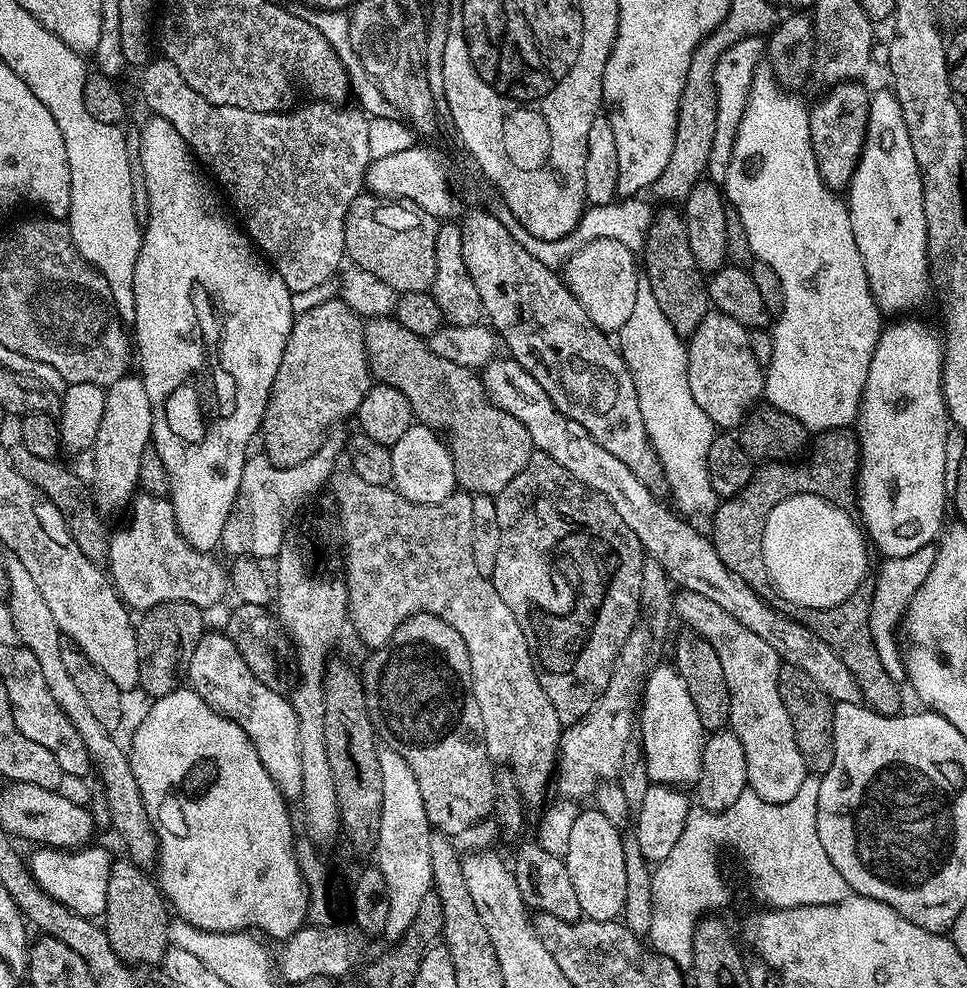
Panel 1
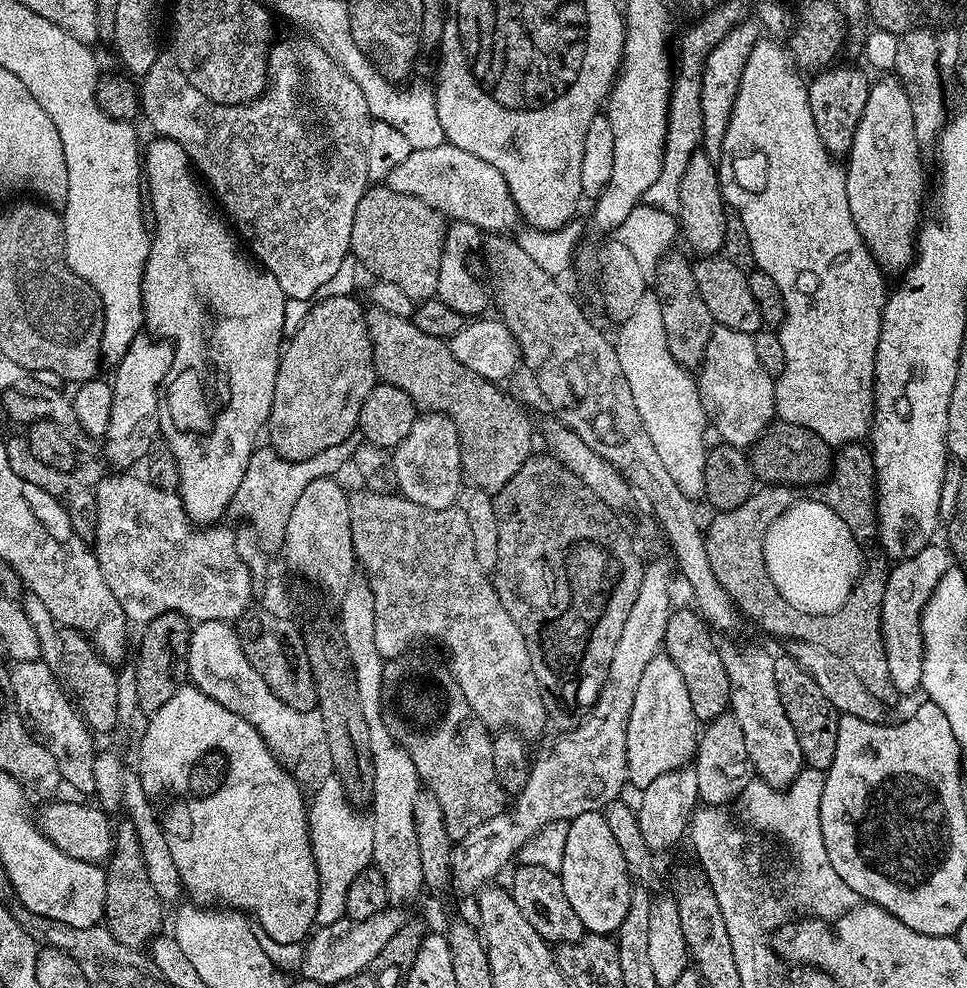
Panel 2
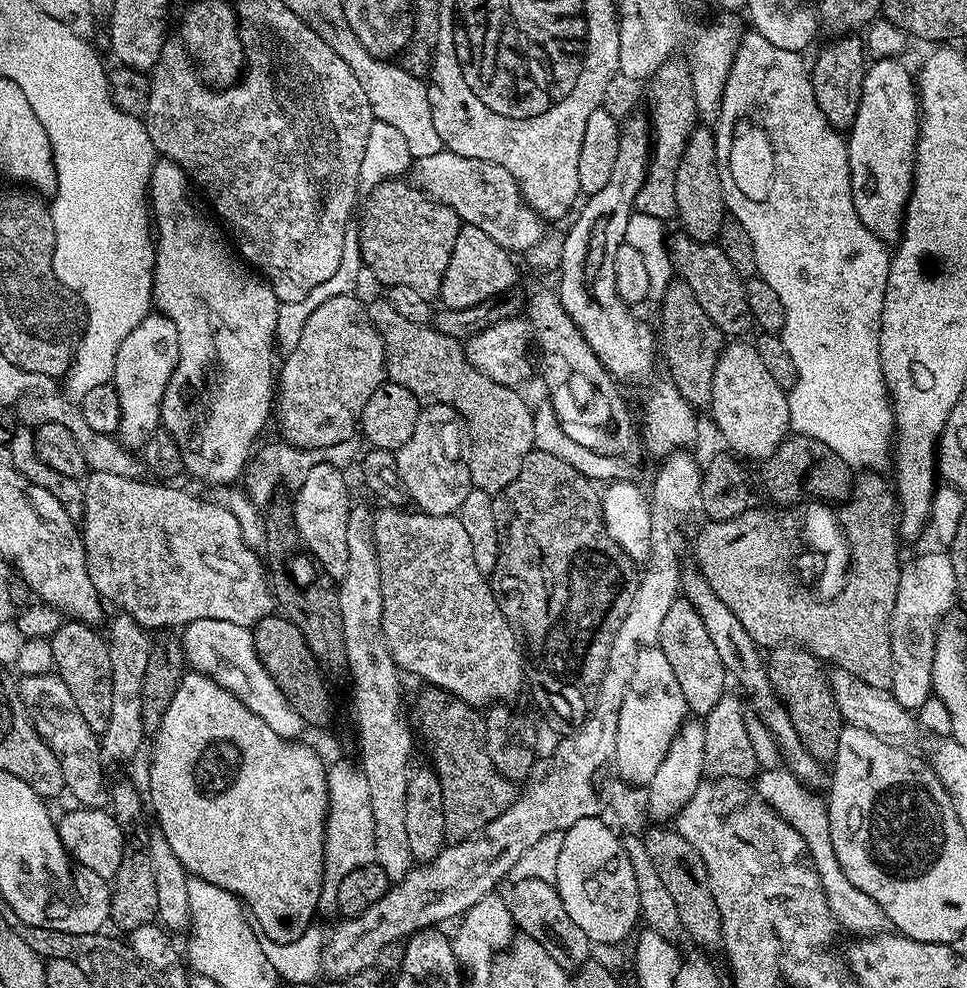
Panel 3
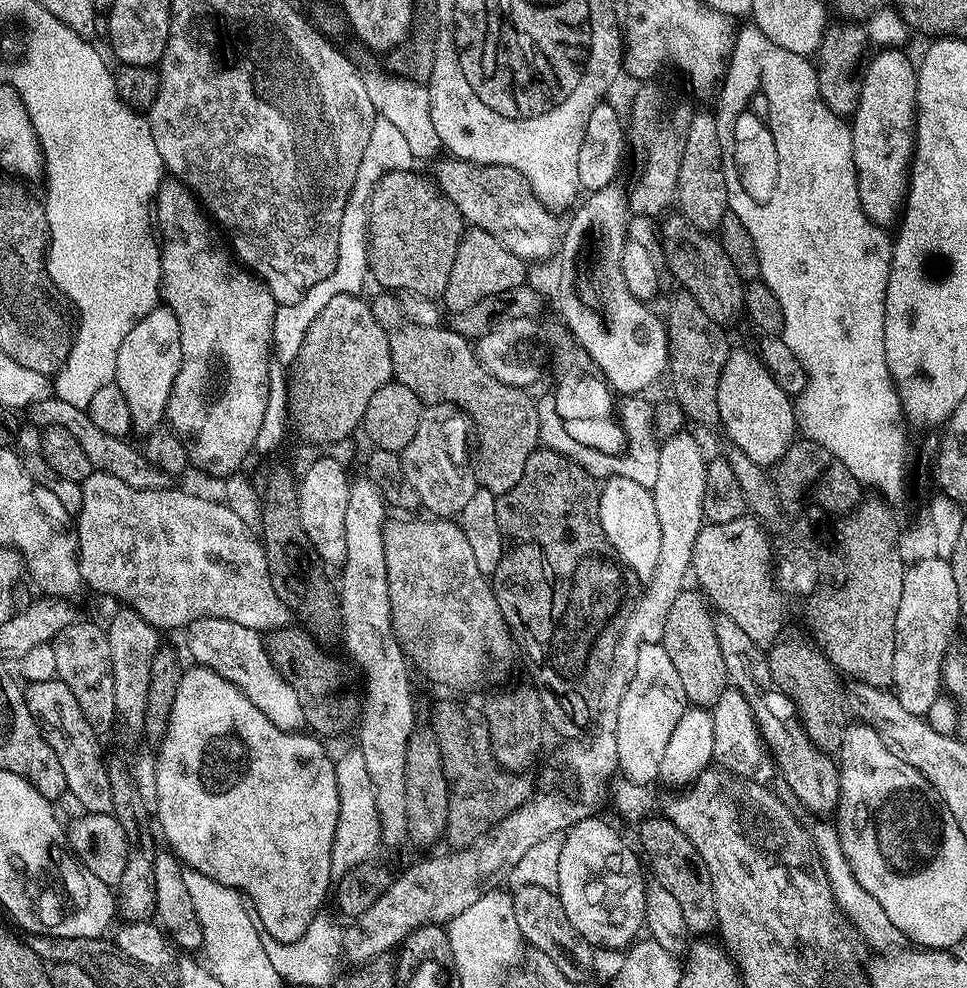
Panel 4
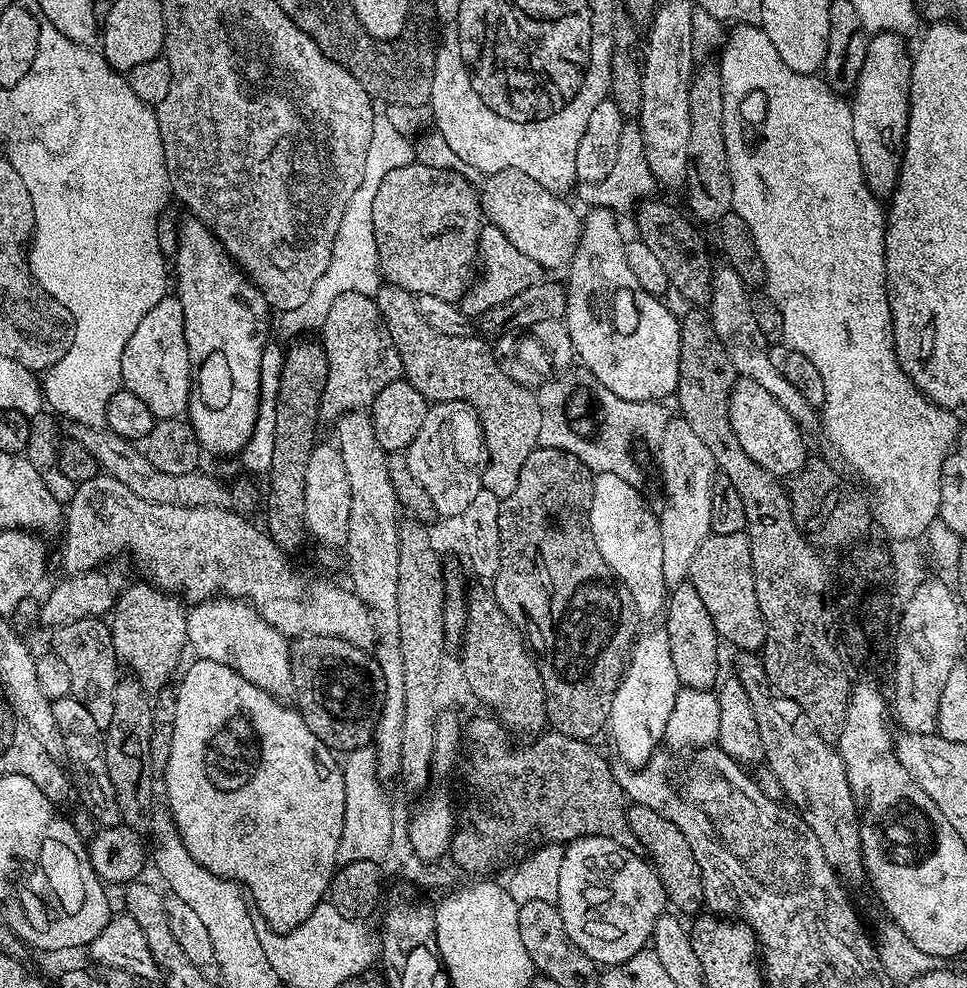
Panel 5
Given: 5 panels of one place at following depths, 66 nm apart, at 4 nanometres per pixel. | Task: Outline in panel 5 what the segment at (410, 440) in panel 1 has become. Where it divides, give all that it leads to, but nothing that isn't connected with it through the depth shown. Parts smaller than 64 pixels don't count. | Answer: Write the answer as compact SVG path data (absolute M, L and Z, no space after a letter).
M441 400L433 403L429 407L425 420L422 421L422 427L418 429L418 435L414 437L414 442L410 442L406 455L410 474L414 474L414 482L418 482L418 486L422 486L426 494L430 494L430 502L436 507L437 513L441 517L459 517L460 513L466 510L466 506L470 506L474 494L478 494L482 487L480 473L486 453L484 431L480 428L478 414L466 402Z

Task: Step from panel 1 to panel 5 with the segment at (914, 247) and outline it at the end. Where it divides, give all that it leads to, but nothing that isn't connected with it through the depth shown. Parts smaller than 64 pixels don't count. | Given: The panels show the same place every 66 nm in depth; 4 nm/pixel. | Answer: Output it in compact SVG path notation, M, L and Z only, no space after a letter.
M878 32L869 39L866 62L862 62L856 91L851 97L852 117L854 118L854 140L862 158L862 170L868 189L877 198L891 197L900 178L900 161L904 154L904 140L908 137L908 109L912 98L913 53L908 52L909 41L894 32Z

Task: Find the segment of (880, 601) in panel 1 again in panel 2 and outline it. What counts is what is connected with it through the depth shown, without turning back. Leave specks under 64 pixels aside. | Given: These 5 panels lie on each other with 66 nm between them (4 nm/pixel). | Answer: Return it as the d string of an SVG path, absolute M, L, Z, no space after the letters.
M927 544L922 550L918 550L918 554L893 563L886 582L886 594L882 594L880 625L886 646L886 663L890 669L890 678L900 694L921 691L924 639L920 615L924 612L930 594L934 594L942 574L946 574L950 566L949 549L941 544Z

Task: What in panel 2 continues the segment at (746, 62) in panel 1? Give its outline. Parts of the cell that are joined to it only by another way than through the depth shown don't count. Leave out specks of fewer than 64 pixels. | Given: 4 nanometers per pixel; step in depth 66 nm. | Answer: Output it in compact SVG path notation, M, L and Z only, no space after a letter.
M745 18L735 28L730 30L714 47L704 62L701 78L703 139L701 149L711 160L719 161L722 144L725 141L726 128L732 117L734 99L737 97L738 86L741 85L742 72L750 58L754 45L762 38L762 25L759 19Z

